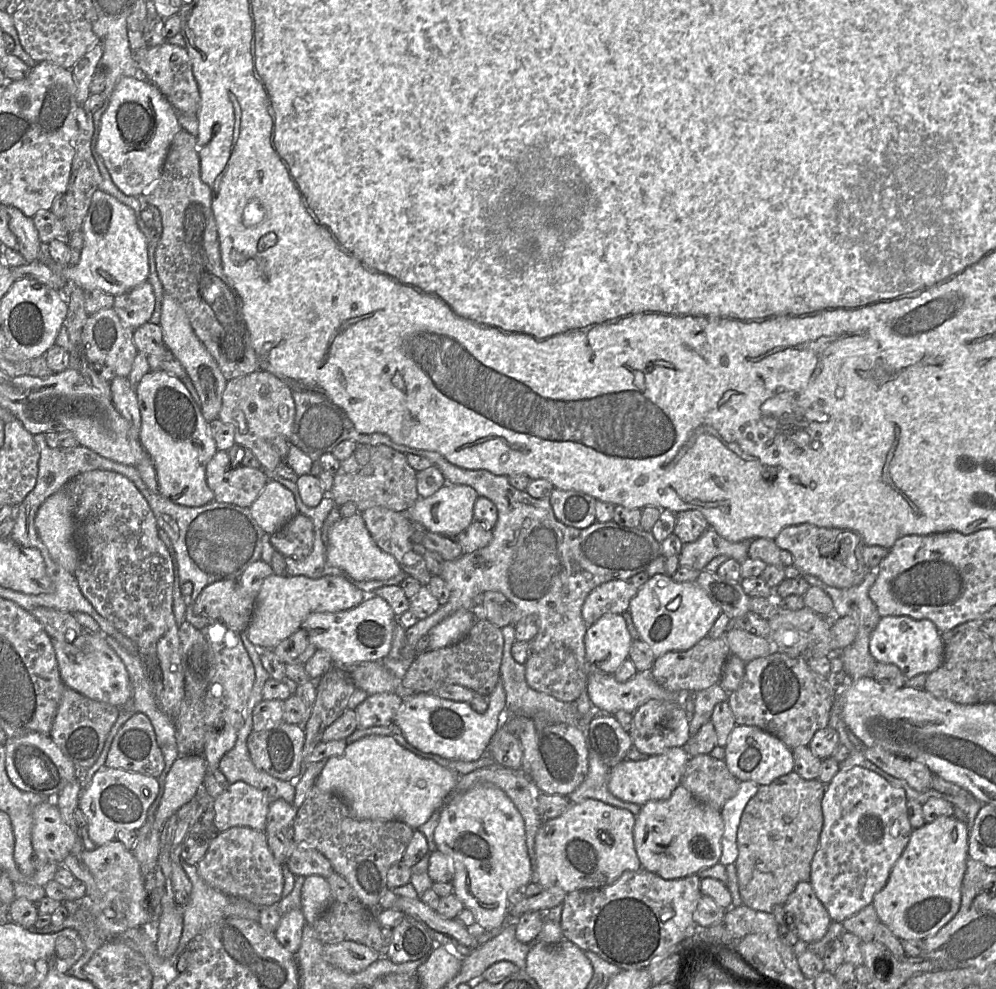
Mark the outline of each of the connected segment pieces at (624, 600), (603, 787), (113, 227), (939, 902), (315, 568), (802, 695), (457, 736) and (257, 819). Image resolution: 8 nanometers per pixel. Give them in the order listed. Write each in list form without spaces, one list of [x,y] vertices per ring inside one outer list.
[[[614,580],[597,586],[589,593],[582,607],[585,623],[591,626],[607,613],[629,611],[630,601],[638,589],[629,580]]]
[[[589,749],[587,775],[583,782],[567,797],[572,803],[579,803],[587,798],[600,800],[614,807],[627,809],[635,816],[638,815],[641,809],[639,804],[622,801],[609,791],[609,771],[610,768],[598,754]]]
[[[97,189],[91,198],[91,203],[82,225],[83,246],[78,263],[74,267],[60,266],[49,255],[48,244],[40,242],[39,261],[53,272],[60,274],[66,282],[73,282],[84,289],[99,289],[113,296],[123,294],[137,285],[147,281],[149,261],[146,237],[139,230],[134,212],[128,206],[120,203],[110,194]]]
[[[940,816],[932,823],[913,829],[885,886],[873,898],[880,922],[900,940],[924,940],[935,935],[960,909],[968,850],[967,824],[954,816]]]
[[[314,531],[314,544],[310,554],[302,561],[296,561],[290,557],[284,558],[288,576],[303,575],[312,579],[318,579],[328,575],[340,576],[349,581],[352,578],[348,573],[341,569],[324,569],[323,562],[326,559],[326,546],[323,542],[320,544],[321,538],[319,531]]]
[[[776,651],[745,664],[743,680],[735,691],[729,693],[728,702],[736,725],[759,727],[779,738],[790,749],[794,749],[809,746],[815,732],[829,726],[830,713],[835,702],[835,687],[829,678],[822,678],[815,673],[807,660]]]
[[[500,676],[493,692],[488,697],[488,707],[484,713],[475,712],[466,702],[440,698],[432,693],[417,693],[403,698],[403,704],[395,716],[395,724],[400,728],[405,739],[424,753],[433,753],[451,760],[475,761],[487,750],[487,746],[498,728],[499,715],[505,708],[505,700],[506,694]]]
[[[235,782],[210,805],[214,808],[214,827],[221,833],[233,827],[265,831],[269,803],[263,793],[244,783]]]

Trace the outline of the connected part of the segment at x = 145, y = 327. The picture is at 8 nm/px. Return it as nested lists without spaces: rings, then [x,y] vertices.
[[[150,321],[144,323],[133,330],[133,342],[138,352],[146,357],[150,370],[161,370],[161,362],[168,351],[161,326]]]

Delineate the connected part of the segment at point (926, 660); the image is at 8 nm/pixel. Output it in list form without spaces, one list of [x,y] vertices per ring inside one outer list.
[[[884,616],[870,634],[869,650],[877,662],[894,664],[906,679],[931,673],[944,663],[945,643],[933,622],[909,616]]]

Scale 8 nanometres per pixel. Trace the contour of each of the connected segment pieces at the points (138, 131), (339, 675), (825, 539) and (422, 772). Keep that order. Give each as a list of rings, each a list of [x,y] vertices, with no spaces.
[[[142,76],[122,77],[117,82],[108,108],[101,117],[96,151],[107,168],[113,183],[125,195],[139,197],[158,180],[171,141],[181,129],[177,119],[177,111],[155,85]]]
[[[332,665],[332,667],[316,681],[316,700],[312,708],[311,716],[303,727],[305,734],[303,759],[308,758],[312,754],[315,747],[321,742],[325,729],[337,720],[346,710],[349,699],[356,690],[350,672],[345,670],[347,667],[355,666]]]
[[[803,523],[784,528],[774,541],[780,549],[791,553],[793,565],[801,574],[815,576],[832,587],[848,588],[858,585],[869,571],[861,555],[865,545],[861,537],[850,530]]]
[[[369,735],[348,744],[341,755],[329,758],[316,780],[315,786],[322,792],[340,796],[357,819],[397,820],[416,830],[437,809],[442,809],[444,798],[455,788],[459,776],[458,773],[431,759],[415,755],[391,736]]]

